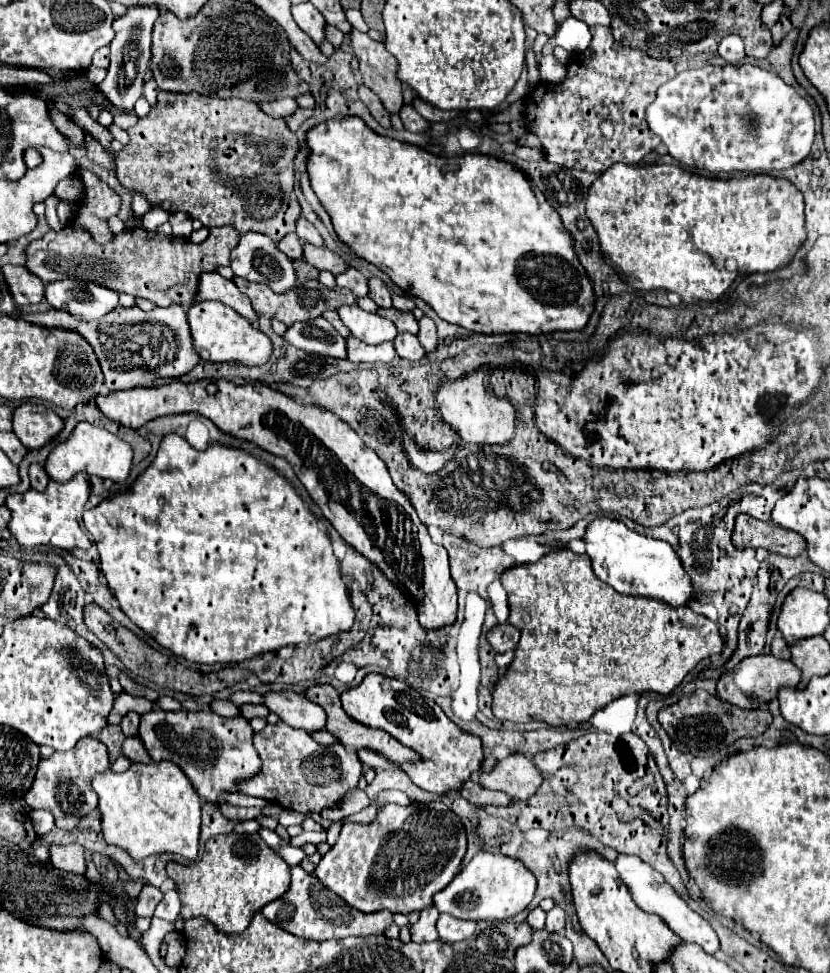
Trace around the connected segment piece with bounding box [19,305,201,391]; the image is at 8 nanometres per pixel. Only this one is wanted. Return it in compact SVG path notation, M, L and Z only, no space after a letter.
M137 305L119 307L95 321L81 321L75 315L71 315L67 309L53 309L53 307L41 313L21 313L19 317L43 327L73 329L83 337L87 337L87 341L91 341L99 357L105 375L105 385L109 391L149 387L159 379L181 377L201 361L191 345L191 335L183 305L155 307L149 313L139 309Z

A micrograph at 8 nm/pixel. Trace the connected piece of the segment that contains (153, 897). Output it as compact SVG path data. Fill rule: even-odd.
M145 885L135 901L135 913L137 917L153 917L153 911L157 907L157 903L163 899L161 891L153 885Z

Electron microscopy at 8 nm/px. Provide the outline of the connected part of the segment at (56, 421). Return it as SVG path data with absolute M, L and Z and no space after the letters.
M21 403L13 411L13 433L27 449L41 449L63 429L63 419L43 403Z

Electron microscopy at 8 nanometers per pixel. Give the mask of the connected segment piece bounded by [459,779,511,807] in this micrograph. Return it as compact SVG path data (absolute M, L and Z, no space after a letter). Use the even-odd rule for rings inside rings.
M471 779L463 783L463 787L461 787L459 793L461 793L463 799L467 799L467 801L479 805L479 807L483 807L483 805L509 805L509 803L511 803L511 799L509 799L505 793L487 791L487 789L483 789L481 785L473 783Z

